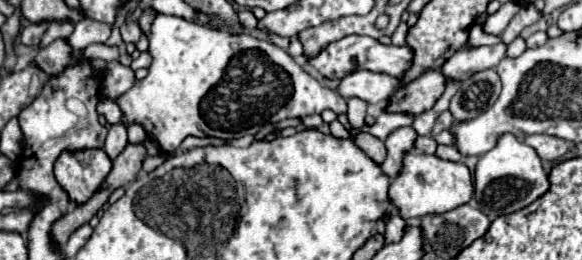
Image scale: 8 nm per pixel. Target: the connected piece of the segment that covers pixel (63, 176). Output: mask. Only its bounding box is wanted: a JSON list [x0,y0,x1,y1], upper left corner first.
[55,149,111,205]

